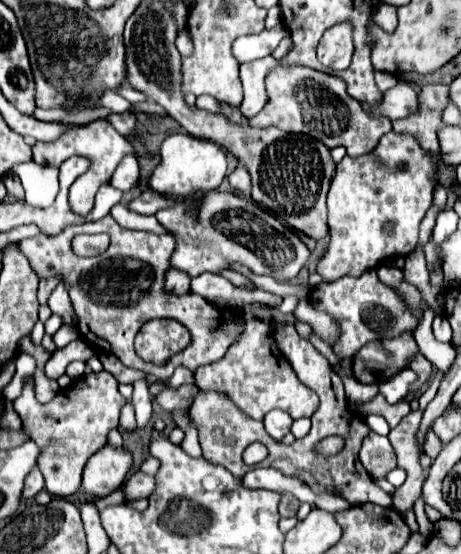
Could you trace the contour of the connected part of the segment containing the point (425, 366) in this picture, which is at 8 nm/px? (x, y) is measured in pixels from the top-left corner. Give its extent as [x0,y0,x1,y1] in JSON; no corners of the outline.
[409,352,431,390]

